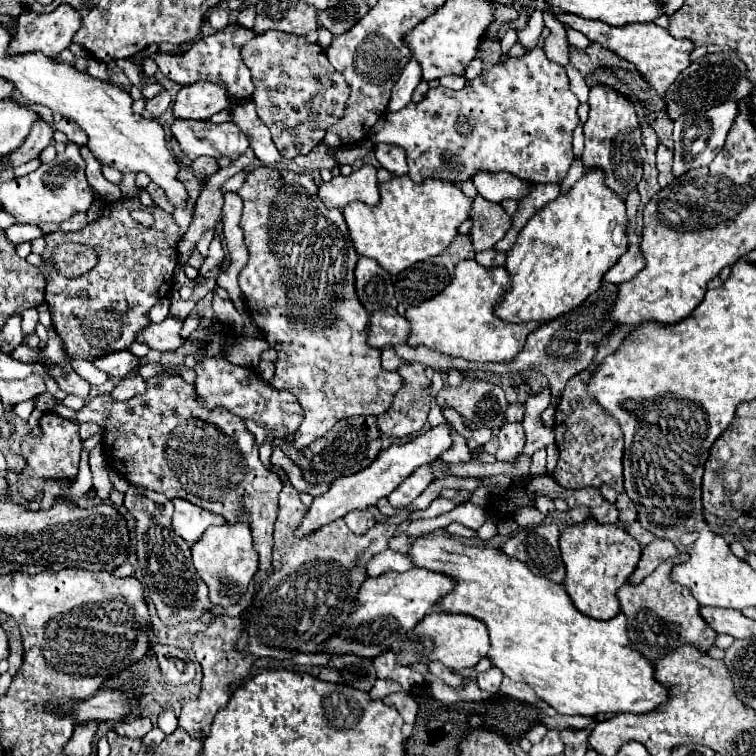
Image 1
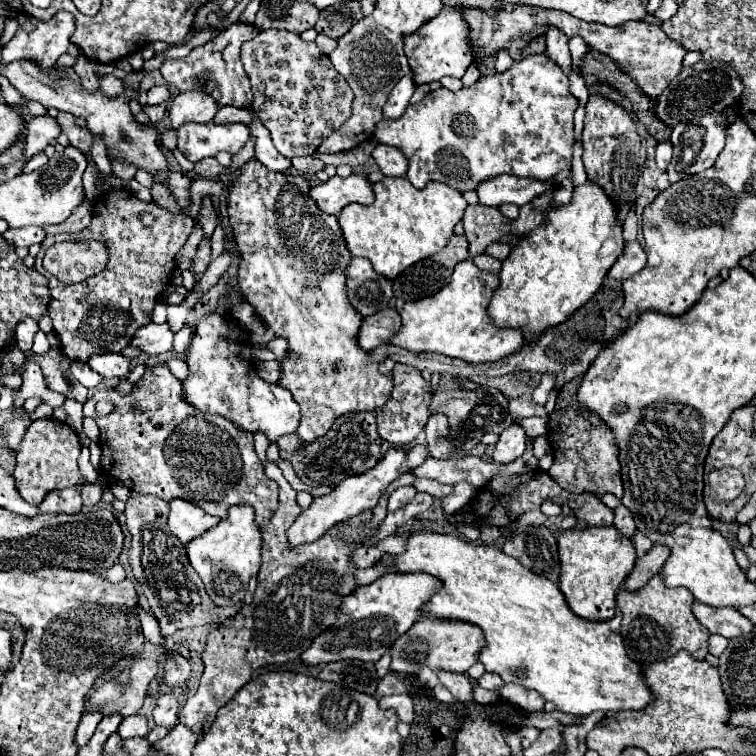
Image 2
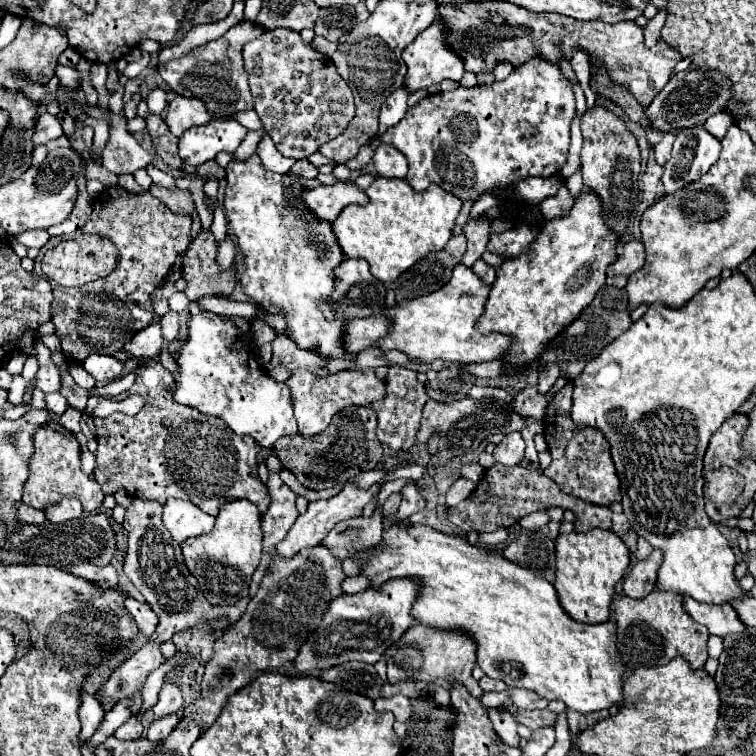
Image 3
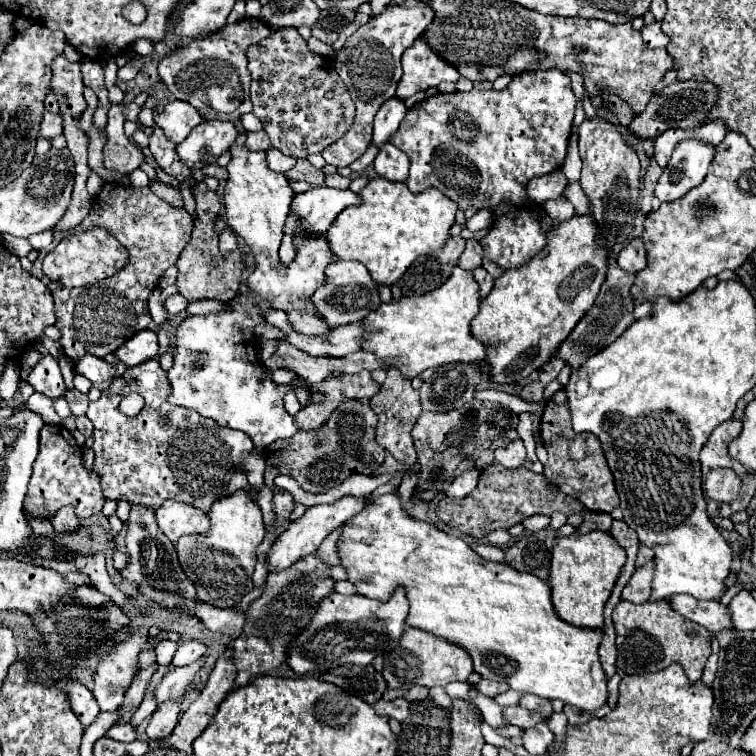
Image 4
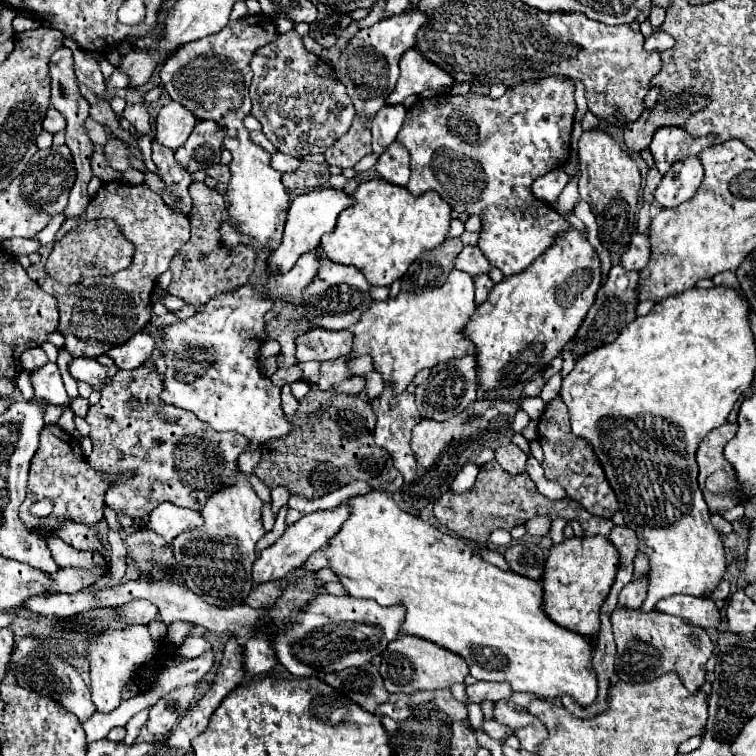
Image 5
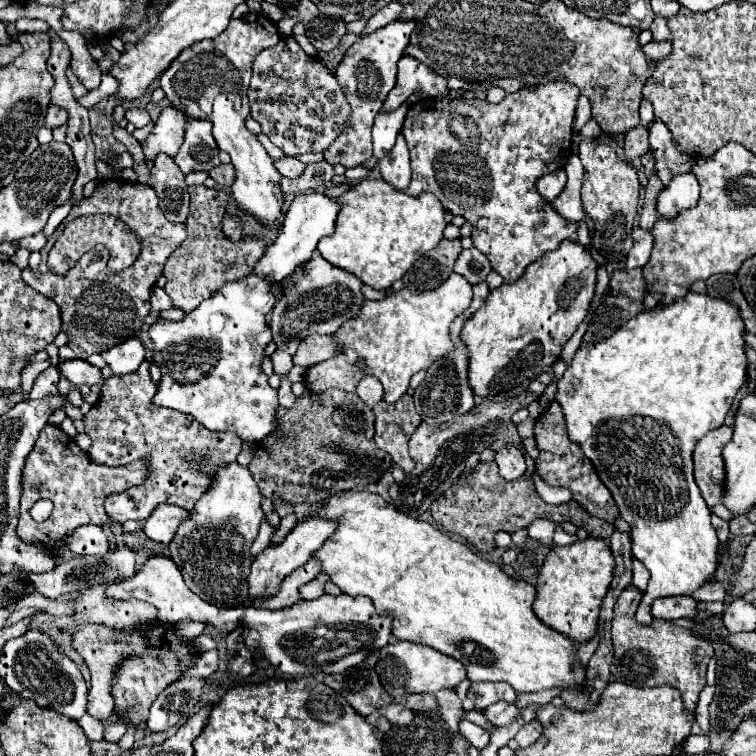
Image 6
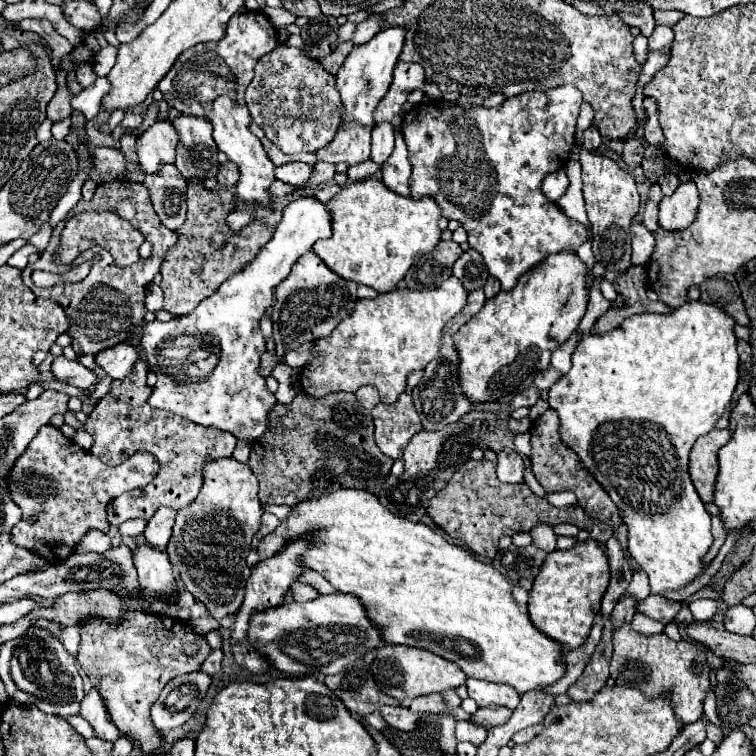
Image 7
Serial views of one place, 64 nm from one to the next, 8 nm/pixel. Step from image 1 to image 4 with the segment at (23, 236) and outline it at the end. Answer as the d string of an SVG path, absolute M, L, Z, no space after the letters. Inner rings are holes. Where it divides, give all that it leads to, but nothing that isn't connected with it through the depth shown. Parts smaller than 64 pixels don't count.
M44 230L44 232L32 234L32 236L28 236L26 240L30 242L30 246L32 246L34 250L42 250L42 248L50 246L50 242L52 242L52 230Z

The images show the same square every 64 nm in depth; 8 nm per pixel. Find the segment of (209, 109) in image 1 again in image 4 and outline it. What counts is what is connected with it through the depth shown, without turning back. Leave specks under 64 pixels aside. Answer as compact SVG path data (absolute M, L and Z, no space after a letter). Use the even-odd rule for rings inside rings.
M174 100L164 106L164 110L154 118L154 122L160 128L164 128L166 136L170 140L174 140L178 144L190 134L190 130L194 126L204 122L204 116L200 116L200 112L190 102Z

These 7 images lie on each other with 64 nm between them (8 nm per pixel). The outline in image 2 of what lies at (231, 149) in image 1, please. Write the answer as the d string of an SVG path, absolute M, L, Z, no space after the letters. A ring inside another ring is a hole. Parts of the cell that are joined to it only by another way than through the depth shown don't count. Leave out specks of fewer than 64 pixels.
M186 122L176 130L178 150L190 160L198 162L206 156L216 156L226 150L230 154L238 154L248 142L248 128L244 124L192 124Z

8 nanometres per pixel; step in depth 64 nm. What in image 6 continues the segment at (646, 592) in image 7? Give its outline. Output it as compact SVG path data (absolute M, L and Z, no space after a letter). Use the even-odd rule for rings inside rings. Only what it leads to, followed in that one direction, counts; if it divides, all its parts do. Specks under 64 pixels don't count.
M634 562L634 580L632 580L634 586L638 586L638 590L646 590L646 584L648 584L648 568L642 566L642 562Z

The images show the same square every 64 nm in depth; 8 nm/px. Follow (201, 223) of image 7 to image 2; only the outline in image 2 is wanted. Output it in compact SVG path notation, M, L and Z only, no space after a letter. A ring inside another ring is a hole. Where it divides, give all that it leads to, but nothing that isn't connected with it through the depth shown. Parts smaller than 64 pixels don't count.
M202 240L198 246L198 254L194 258L194 264L190 266L190 270L196 274L196 278L200 278L200 274L208 268L210 264L210 240Z

